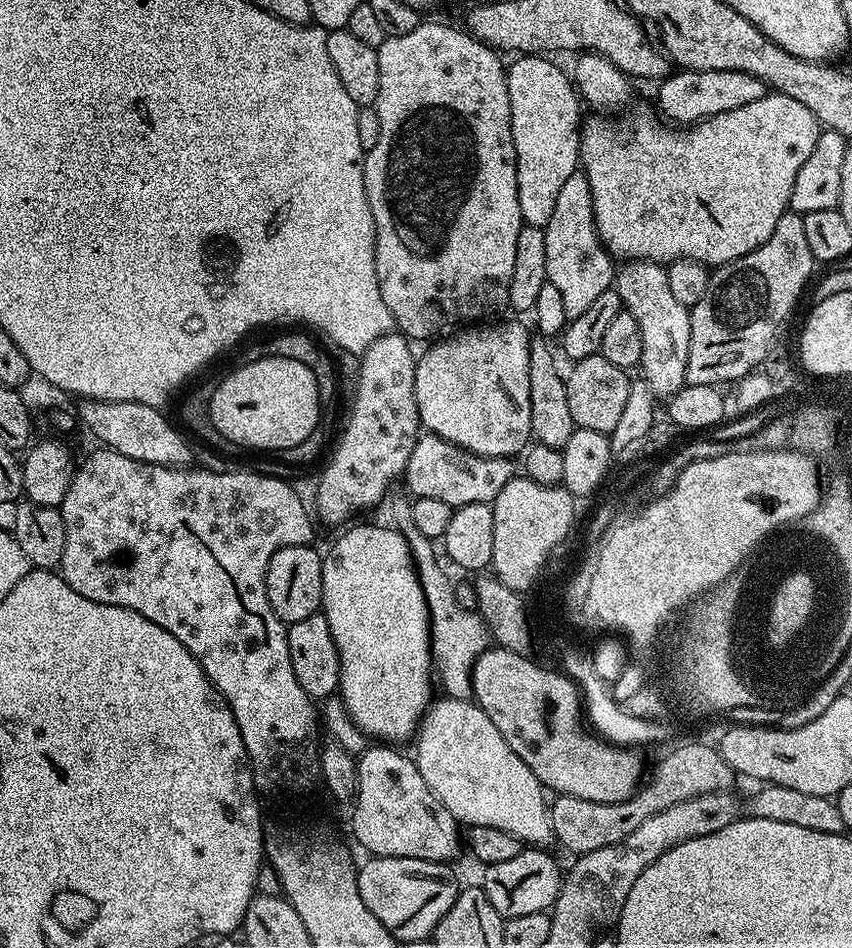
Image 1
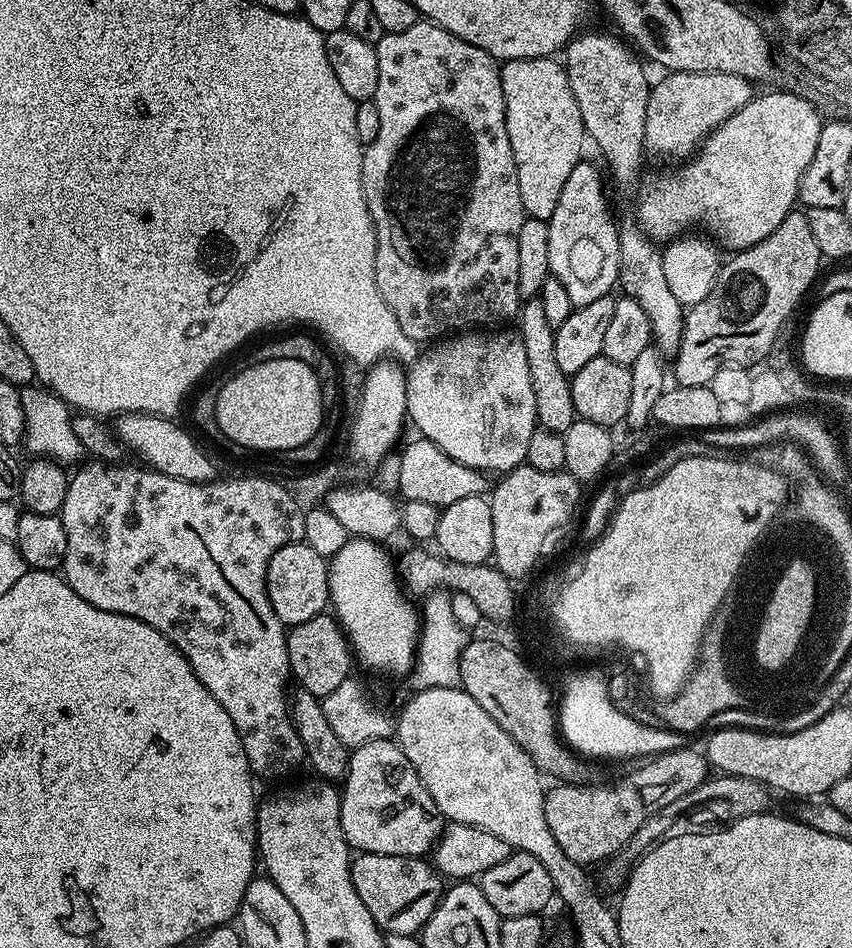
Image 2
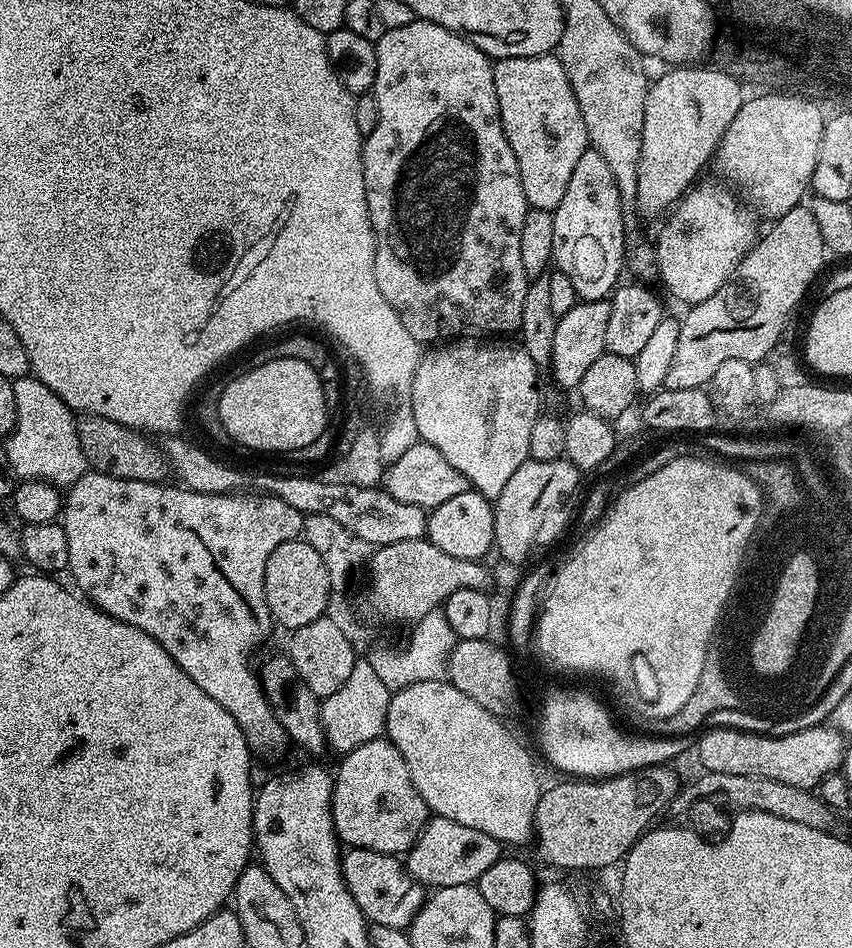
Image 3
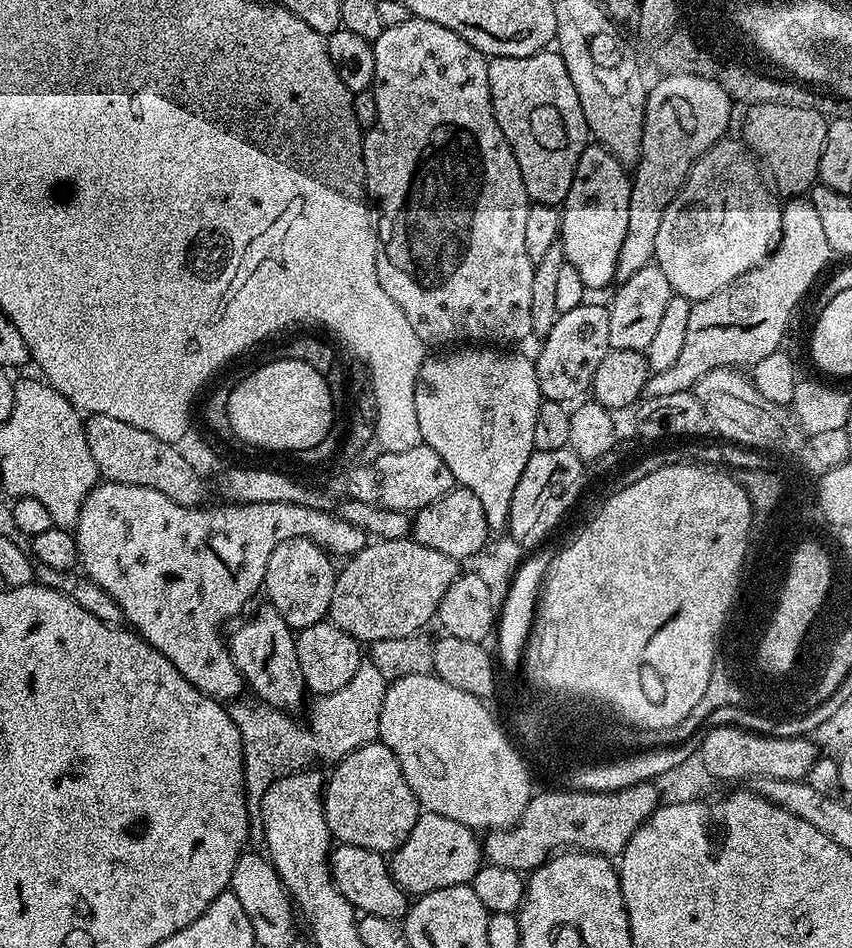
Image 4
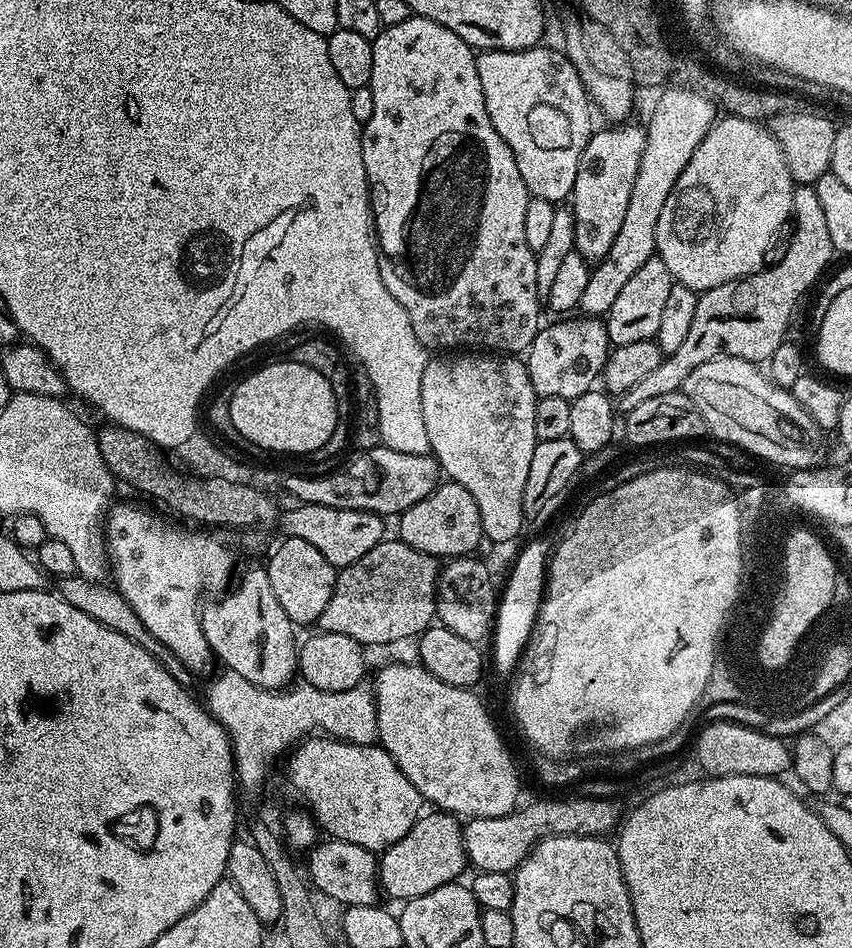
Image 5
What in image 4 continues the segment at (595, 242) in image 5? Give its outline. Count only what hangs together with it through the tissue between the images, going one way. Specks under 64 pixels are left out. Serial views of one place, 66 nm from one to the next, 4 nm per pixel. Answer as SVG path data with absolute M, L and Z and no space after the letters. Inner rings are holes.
M589 143L584 153L578 158L578 166L574 170L574 182L570 182L570 190L560 208L560 238L558 241L560 249L564 251L565 264L574 266L585 289L604 288L608 283L613 283L618 262L618 250L622 250L622 238L626 238L631 189L632 182L625 165L620 164L618 158L614 158L614 154L599 143Z

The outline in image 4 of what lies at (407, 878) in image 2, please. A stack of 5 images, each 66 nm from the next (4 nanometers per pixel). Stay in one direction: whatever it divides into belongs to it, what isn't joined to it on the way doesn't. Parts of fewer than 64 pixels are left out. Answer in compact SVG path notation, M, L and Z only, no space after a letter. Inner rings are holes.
M337 843L330 853L330 863L332 881L342 894L342 898L346 898L346 902L350 902L357 913L400 920L408 912L409 893L403 892L398 886L398 882L394 882L392 869L381 853L366 850L362 846Z

